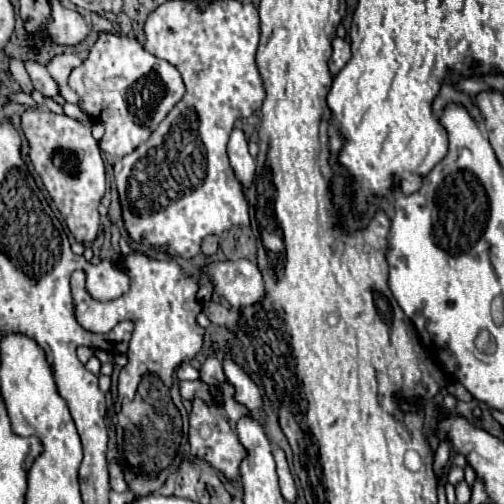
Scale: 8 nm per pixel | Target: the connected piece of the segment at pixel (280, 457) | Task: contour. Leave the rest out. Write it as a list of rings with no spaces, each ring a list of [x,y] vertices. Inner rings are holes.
[[[272,442],[272,448],[274,448],[276,474],[278,474],[278,482],[280,482],[282,496],[284,496],[284,500],[294,502],[294,498],[296,498],[296,486],[294,486],[294,478],[292,478],[292,474],[290,474],[290,468],[288,468],[288,464],[286,464],[284,452],[282,452],[282,448],[278,448],[274,442]]]

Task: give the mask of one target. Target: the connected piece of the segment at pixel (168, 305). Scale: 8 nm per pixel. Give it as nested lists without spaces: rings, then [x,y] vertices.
[[[134,252],[126,258],[122,258],[122,270],[130,278],[130,290],[110,302],[96,302],[94,298],[88,296],[85,288],[85,274],[82,270],[74,271],[70,288],[72,288],[72,300],[74,300],[74,314],[76,320],[82,328],[90,332],[108,332],[118,324],[120,320],[132,320],[134,322],[134,334],[129,343],[128,364],[120,370],[118,376],[118,400],[124,398],[134,398],[136,388],[146,374],[156,374],[164,386],[174,392],[174,404],[180,410],[184,424],[186,424],[186,410],[182,406],[182,398],[178,392],[178,382],[174,380],[174,372],[182,362],[192,360],[198,350],[202,348],[202,338],[204,338],[204,328],[196,322],[196,316],[200,314],[200,304],[196,300],[198,292],[198,282],[194,278],[184,276],[180,266],[172,260],[164,258],[148,258],[140,252]]]

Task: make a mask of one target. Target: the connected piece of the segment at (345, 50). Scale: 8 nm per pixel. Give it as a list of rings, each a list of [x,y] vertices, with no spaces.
[[[336,38],[334,42],[332,42],[332,46],[334,46],[334,52],[332,52],[332,58],[330,58],[330,72],[336,76],[344,66],[346,66],[346,62],[350,60],[350,44],[344,40],[344,38]]]

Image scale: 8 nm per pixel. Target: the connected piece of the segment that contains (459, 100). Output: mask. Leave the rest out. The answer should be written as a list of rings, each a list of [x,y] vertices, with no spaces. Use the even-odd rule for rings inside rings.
[[[442,82],[440,84],[440,92],[436,94],[436,98],[432,100],[432,112],[434,114],[440,114],[442,112],[442,108],[448,104],[448,102],[456,102],[456,104],[462,104],[462,106],[466,106],[468,110],[470,110],[470,114],[472,114],[472,118],[476,120],[476,122],[482,122],[482,116],[478,114],[478,110],[476,110],[476,106],[462,94],[462,92],[456,92],[452,86],[450,86],[450,82]]]

